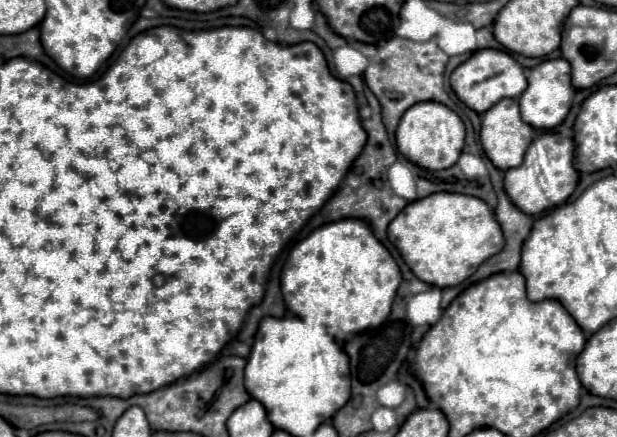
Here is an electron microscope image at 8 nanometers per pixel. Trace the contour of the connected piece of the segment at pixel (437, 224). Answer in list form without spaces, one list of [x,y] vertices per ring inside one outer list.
[[[436,192],[410,202],[390,222],[388,240],[398,248],[414,276],[436,288],[462,284],[484,260],[498,254],[504,244],[502,230],[484,200],[450,192]]]

